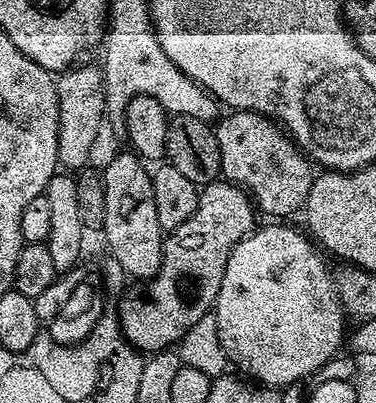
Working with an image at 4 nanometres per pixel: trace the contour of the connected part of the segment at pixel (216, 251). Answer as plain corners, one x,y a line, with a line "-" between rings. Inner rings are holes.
226,179
202,186
195,213
166,234
161,267
149,282
151,293
122,294
121,324
138,352
150,355
178,346
185,331
212,312
229,255
256,228
255,217
257,209
246,189

